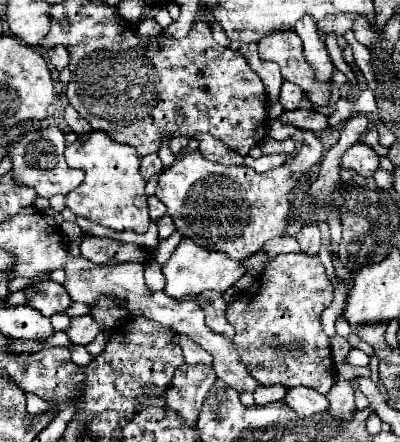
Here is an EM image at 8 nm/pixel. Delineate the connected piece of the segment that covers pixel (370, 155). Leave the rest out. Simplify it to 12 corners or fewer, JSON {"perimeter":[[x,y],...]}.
{"perimeter":[[354,143],[340,159],[342,169],[374,175],[378,153]]}

